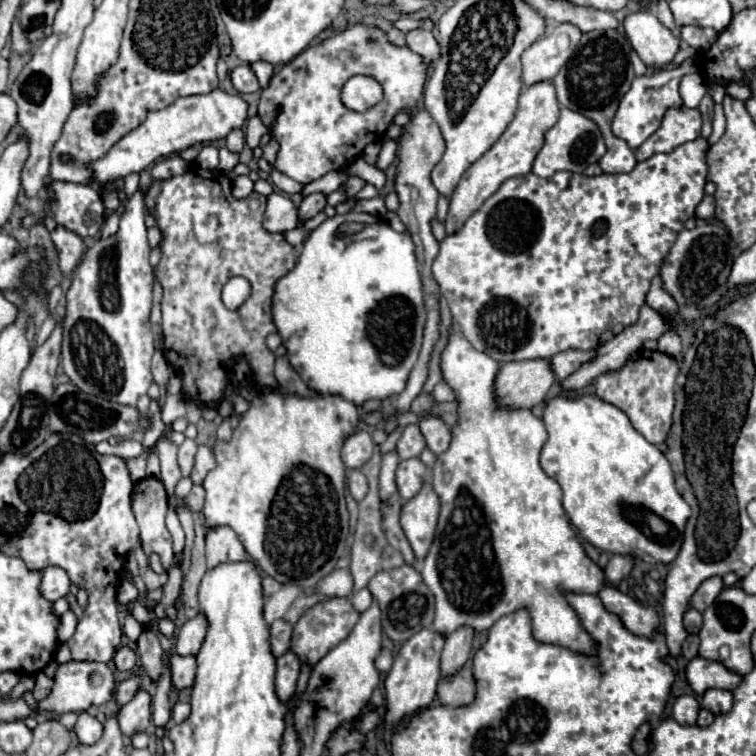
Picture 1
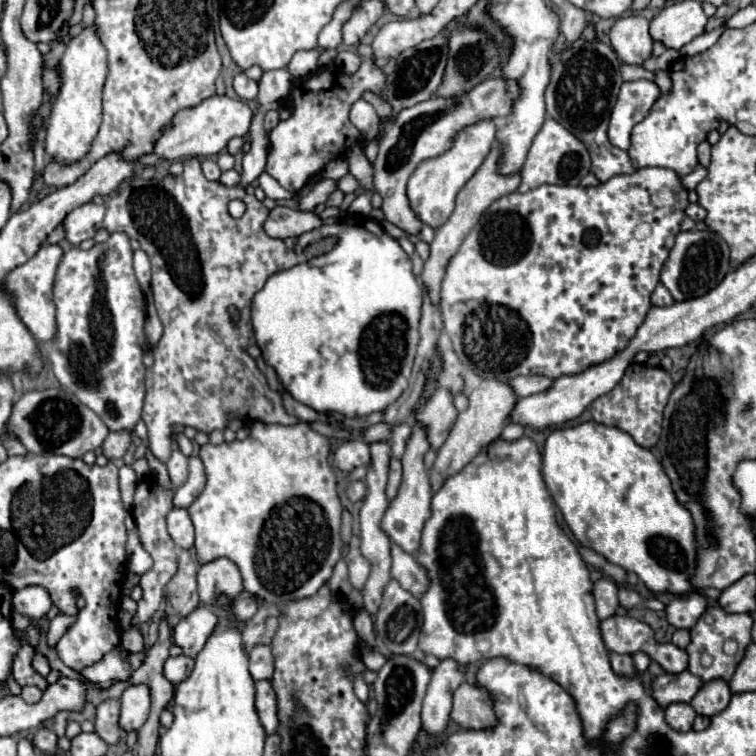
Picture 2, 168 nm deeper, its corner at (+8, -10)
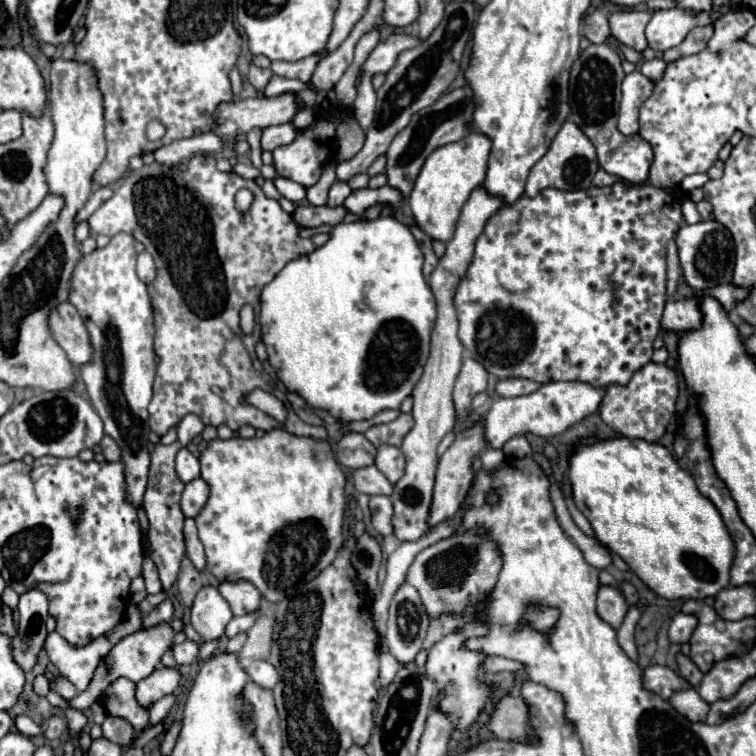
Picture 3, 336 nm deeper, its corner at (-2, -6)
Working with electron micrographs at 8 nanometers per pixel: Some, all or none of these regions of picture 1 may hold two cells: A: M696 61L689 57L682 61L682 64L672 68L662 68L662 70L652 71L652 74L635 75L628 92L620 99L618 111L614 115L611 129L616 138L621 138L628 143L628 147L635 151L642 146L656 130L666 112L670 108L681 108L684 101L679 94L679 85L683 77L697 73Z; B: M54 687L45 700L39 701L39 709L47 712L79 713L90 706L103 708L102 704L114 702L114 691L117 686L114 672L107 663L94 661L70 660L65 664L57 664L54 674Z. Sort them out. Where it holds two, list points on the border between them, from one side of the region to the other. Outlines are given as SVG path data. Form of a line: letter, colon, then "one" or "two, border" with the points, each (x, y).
A: one
B: one

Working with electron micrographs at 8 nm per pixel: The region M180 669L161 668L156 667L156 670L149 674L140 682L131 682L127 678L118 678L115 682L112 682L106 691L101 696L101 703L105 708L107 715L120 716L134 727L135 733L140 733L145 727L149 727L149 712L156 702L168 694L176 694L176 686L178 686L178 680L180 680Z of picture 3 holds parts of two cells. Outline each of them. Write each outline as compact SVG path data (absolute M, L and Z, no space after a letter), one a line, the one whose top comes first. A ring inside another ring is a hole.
M156 667L156 670L136 683L135 697L142 708L149 709L168 694L176 694L180 669Z
M118 678L106 688L100 702L107 715L120 716L128 720L137 734L149 727L149 712L148 709L139 706L135 691L135 682L127 678Z

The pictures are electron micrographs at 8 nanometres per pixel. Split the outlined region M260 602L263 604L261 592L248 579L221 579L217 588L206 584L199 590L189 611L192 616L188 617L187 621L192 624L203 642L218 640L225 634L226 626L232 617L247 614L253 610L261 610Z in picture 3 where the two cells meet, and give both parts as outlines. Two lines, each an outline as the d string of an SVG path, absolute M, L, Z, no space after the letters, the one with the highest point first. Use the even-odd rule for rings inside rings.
M221 579L217 589L222 598L230 605L234 616L262 608L260 605L260 602L263 604L261 592L248 579Z
M208 584L196 594L187 621L192 624L203 642L218 640L225 634L234 614L228 602L222 598L220 591Z

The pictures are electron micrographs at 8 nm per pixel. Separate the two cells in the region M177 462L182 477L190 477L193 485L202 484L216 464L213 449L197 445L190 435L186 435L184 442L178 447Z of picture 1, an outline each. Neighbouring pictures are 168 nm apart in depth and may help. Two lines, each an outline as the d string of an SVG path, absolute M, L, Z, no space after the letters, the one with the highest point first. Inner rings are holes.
M186 435L184 442L178 447L177 462L182 477L190 477L195 464L197 448L199 448L199 445L197 445L190 435Z
M199 445L195 456L195 464L190 475L193 485L202 484L208 472L214 469L215 464L213 449L208 448L208 446Z

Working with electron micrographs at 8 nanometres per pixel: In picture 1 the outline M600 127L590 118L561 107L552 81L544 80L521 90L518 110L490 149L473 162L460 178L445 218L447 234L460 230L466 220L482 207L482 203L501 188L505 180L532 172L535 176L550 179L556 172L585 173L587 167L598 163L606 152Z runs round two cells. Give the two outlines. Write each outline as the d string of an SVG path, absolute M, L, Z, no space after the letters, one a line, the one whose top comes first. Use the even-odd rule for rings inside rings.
M544 80L530 87L523 87L519 96L518 110L512 122L495 144L468 167L454 193L449 197L450 205L443 222L447 234L460 230L466 220L482 207L482 203L501 188L505 180L531 172L536 155L544 143L544 133L558 122L560 109L561 104L552 81Z
M561 107L558 122L544 133L544 143L536 155L531 172L546 179L561 171L585 173L587 167L600 161L606 150L602 131L596 122L580 112Z

